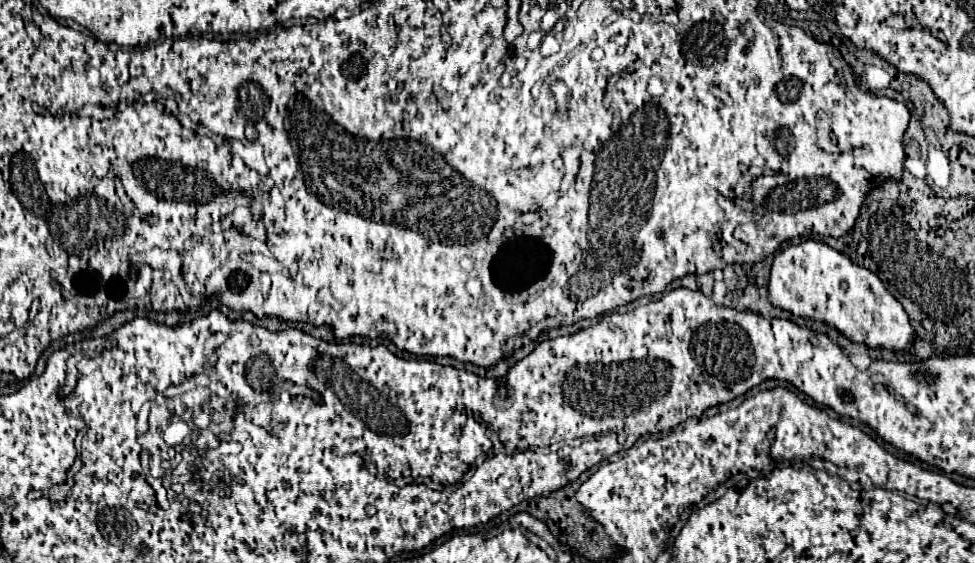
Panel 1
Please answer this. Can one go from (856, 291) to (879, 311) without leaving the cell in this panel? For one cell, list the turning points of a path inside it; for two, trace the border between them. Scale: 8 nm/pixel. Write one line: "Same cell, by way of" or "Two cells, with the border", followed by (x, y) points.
Same cell, by way of (869, 299)

